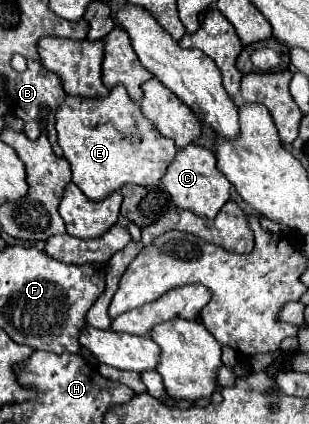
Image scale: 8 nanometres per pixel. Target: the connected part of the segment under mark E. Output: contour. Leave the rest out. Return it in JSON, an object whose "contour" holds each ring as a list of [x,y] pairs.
{"contour":[[[115,85],[107,97],[97,99],[65,95],[55,119],[59,145],[73,171],[73,183],[91,201],[101,201],[129,183],[157,187],[177,153],[173,139],[161,135],[159,129],[141,115],[141,107],[131,101],[123,85]]]}

